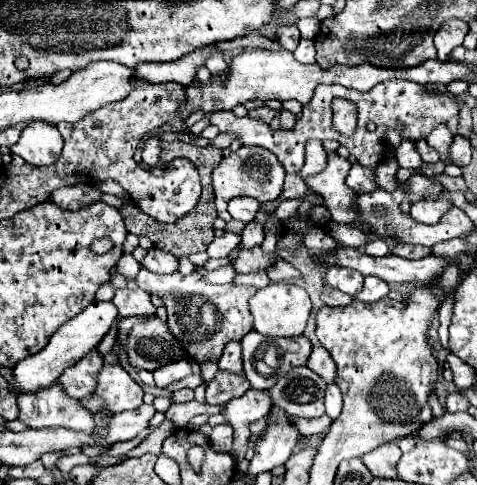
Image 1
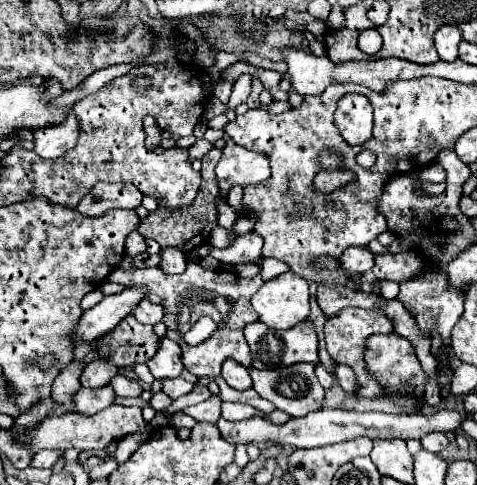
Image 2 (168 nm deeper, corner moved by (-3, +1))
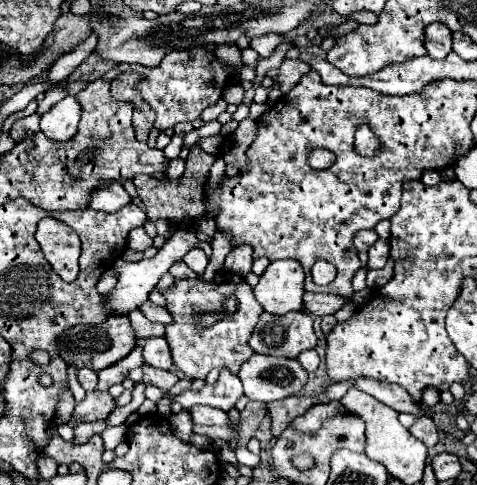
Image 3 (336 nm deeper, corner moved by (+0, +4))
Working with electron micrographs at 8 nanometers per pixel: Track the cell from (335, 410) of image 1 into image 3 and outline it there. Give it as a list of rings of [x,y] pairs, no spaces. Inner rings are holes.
[[[304,350],[304,352],[298,354],[298,362],[300,362],[308,372],[314,372],[314,370],[318,368],[320,358],[318,358],[316,350]]]

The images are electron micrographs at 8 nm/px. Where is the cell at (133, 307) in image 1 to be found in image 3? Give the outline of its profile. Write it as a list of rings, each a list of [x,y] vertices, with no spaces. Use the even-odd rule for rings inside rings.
[[[146,300],[142,306],[140,306],[142,314],[150,320],[150,322],[162,322],[162,324],[170,324],[172,322],[172,316],[166,308],[160,308],[156,304],[152,304],[150,300]]]

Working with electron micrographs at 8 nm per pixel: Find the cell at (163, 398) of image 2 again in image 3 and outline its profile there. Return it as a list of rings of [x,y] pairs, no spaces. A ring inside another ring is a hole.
[[[222,370],[220,372],[218,382],[212,386],[205,385],[204,392],[202,390],[195,392],[187,390],[178,396],[171,397],[165,394],[164,397],[171,402],[180,402],[183,410],[188,410],[188,406],[196,404],[204,404],[220,408],[224,412],[228,412],[230,408],[236,406],[236,402],[244,396],[242,392],[242,382],[236,374],[232,374],[230,370]],[[208,388],[208,392],[206,392]]]

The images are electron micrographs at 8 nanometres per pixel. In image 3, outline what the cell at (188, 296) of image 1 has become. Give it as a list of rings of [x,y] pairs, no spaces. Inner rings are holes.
[[[220,270],[210,284],[202,280],[178,280],[174,288],[162,290],[168,302],[168,312],[174,322],[166,326],[166,340],[170,346],[174,366],[188,378],[206,378],[212,368],[226,368],[238,374],[240,366],[254,354],[248,336],[258,324],[264,308],[254,300],[254,292],[240,276]]]

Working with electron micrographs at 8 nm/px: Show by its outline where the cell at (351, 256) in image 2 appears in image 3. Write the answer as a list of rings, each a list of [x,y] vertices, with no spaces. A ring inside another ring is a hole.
[[[360,230],[354,236],[354,246],[358,248],[358,252],[366,252],[376,240],[378,240],[378,234],[374,230]]]

